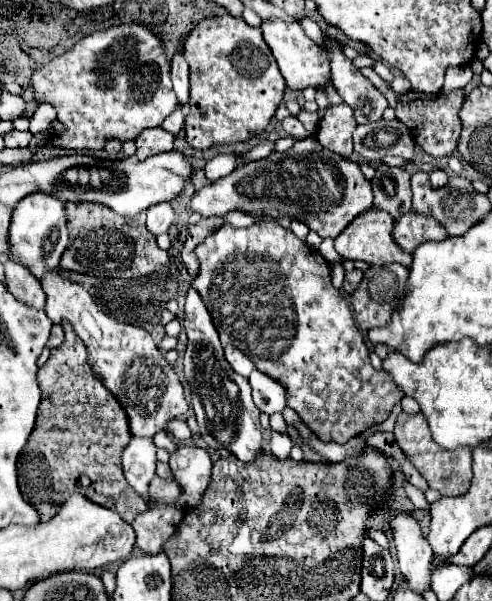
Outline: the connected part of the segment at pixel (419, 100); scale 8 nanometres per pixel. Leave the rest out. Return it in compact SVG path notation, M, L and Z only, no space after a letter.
M368 67L368 69L362 69L362 73L380 89L380 93L386 97L388 105L396 111L396 117L412 129L412 133L416 137L416 145L420 145L428 155L438 157L438 149L456 149L458 137L462 131L462 121L458 117L458 111L462 109L464 89L454 89L448 95L444 95L444 93L426 95L426 93L418 93L418 91L396 93L390 89L390 85L374 69Z

